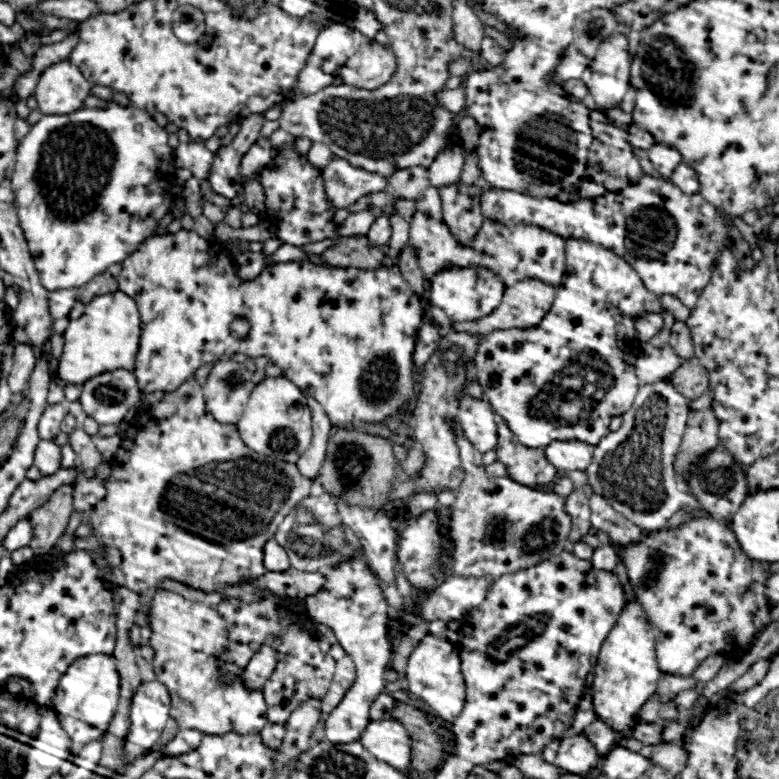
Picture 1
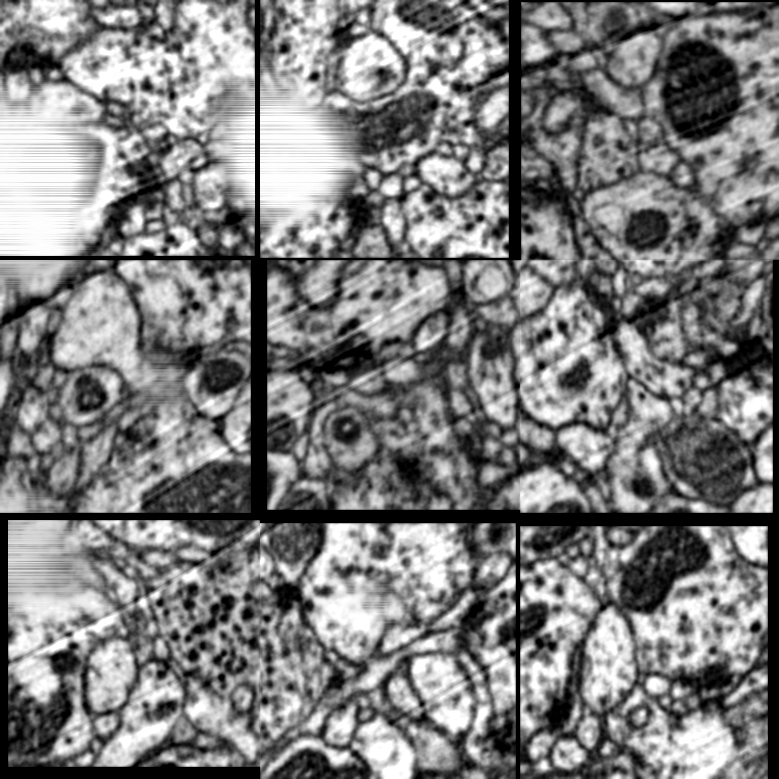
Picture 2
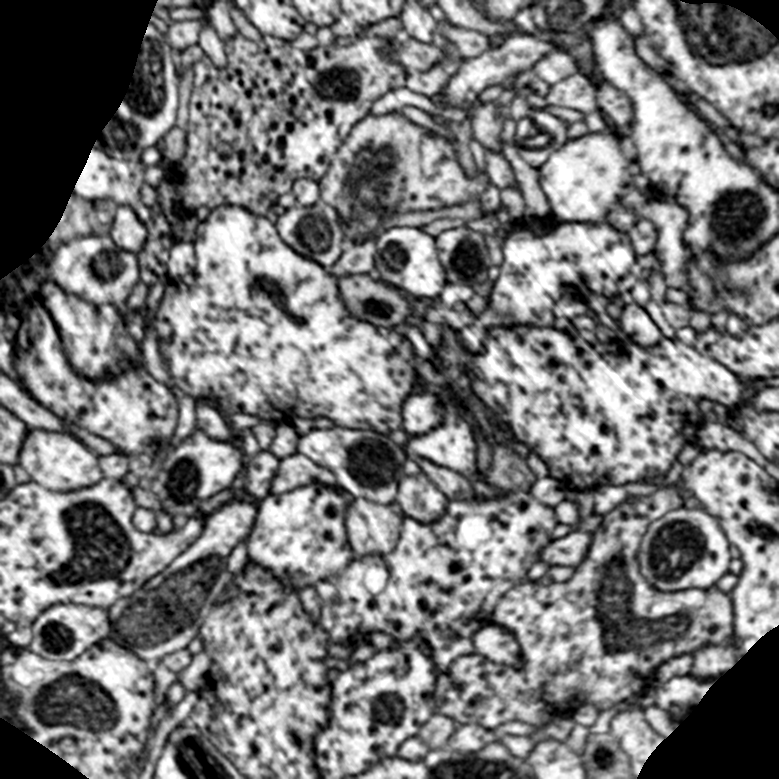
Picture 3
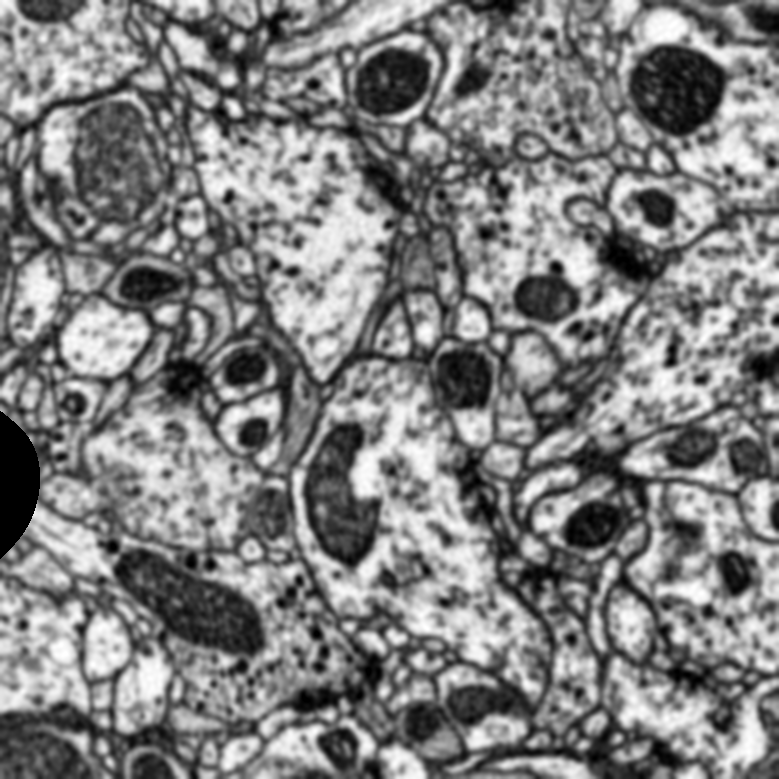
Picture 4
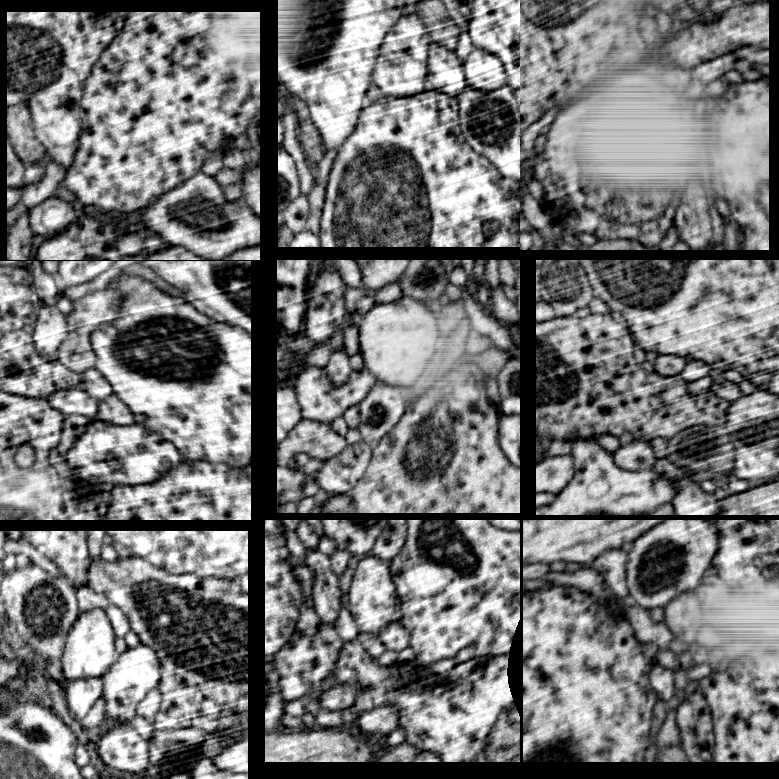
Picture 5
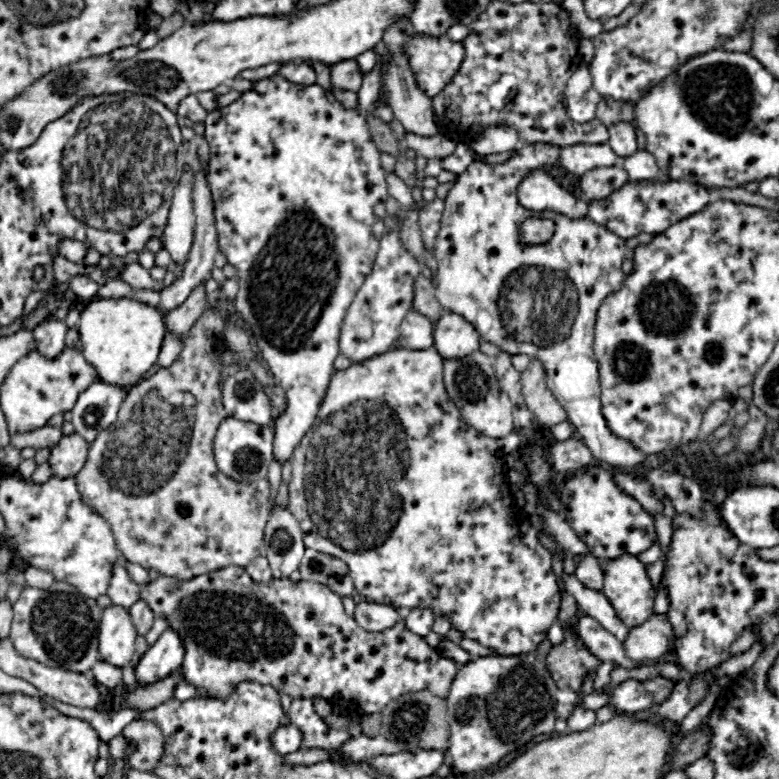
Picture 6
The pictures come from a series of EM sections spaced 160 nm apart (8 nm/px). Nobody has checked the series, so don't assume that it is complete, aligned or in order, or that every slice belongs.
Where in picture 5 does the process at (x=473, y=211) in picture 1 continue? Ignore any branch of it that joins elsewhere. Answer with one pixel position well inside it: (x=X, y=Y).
(x=684, y=614)

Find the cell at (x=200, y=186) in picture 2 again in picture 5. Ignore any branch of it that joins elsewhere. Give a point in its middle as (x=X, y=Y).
(x=693, y=223)

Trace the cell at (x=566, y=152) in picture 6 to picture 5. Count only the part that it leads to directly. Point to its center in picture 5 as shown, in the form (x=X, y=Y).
(x=71, y=403)

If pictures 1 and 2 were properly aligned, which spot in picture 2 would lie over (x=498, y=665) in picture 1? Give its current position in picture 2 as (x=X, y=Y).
(x=497, y=666)

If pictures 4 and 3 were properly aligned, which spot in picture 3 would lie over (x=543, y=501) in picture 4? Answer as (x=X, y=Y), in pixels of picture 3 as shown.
(x=224, y=472)

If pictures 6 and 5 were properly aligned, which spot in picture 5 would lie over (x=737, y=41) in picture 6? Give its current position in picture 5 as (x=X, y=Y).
(x=212, y=308)

